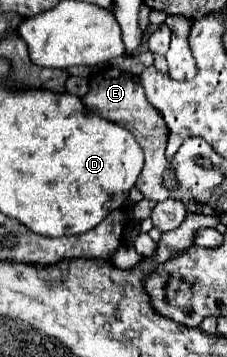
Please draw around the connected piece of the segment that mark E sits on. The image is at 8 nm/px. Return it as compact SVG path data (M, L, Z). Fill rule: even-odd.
M105 68L101 72L97 72L91 80L89 80L89 92L83 96L83 104L91 114L101 114L107 120L127 128L135 140L139 142L139 146L145 152L145 166L143 172L137 178L137 188L143 192L145 198L153 200L153 202L163 202L167 198L171 198L173 190L167 190L163 186L163 174L165 174L165 144L167 144L167 124L161 118L161 114L157 114L155 108L151 108L151 104L145 98L145 92L139 84L137 76L131 76L127 72L121 72L117 68Z

